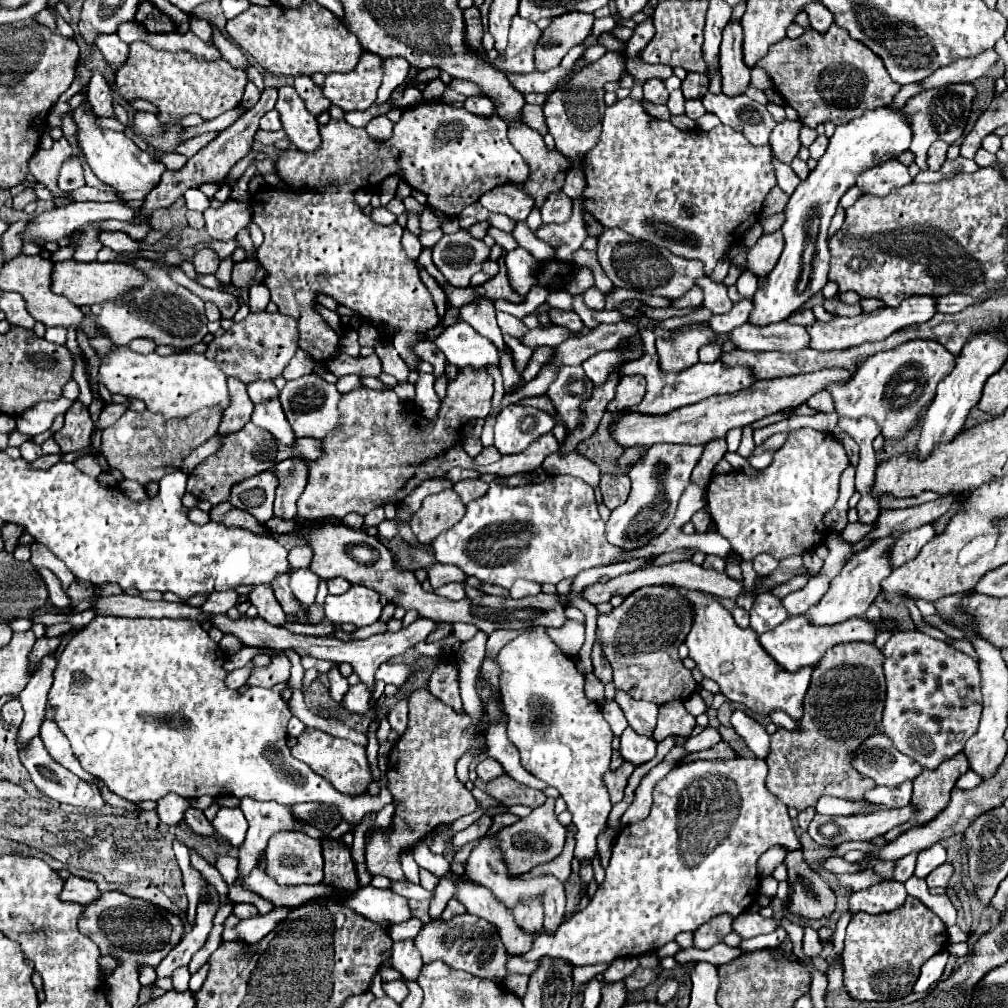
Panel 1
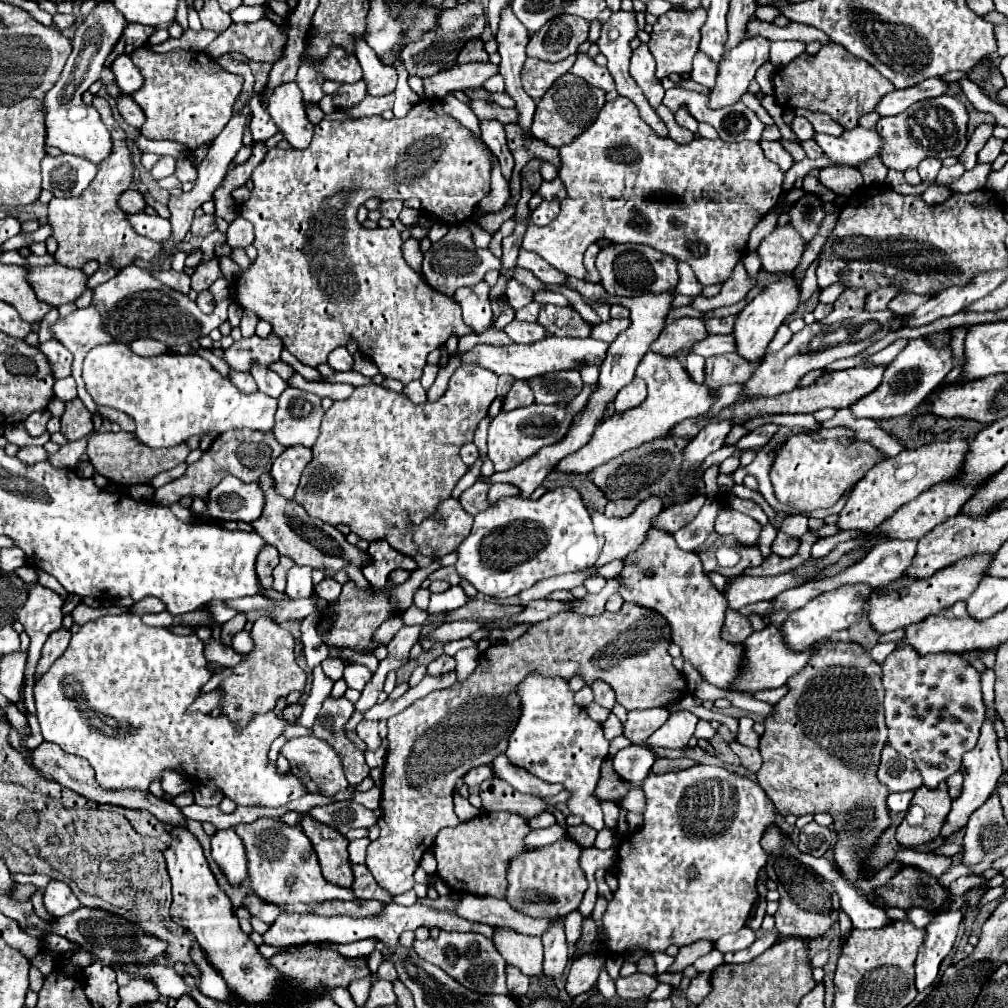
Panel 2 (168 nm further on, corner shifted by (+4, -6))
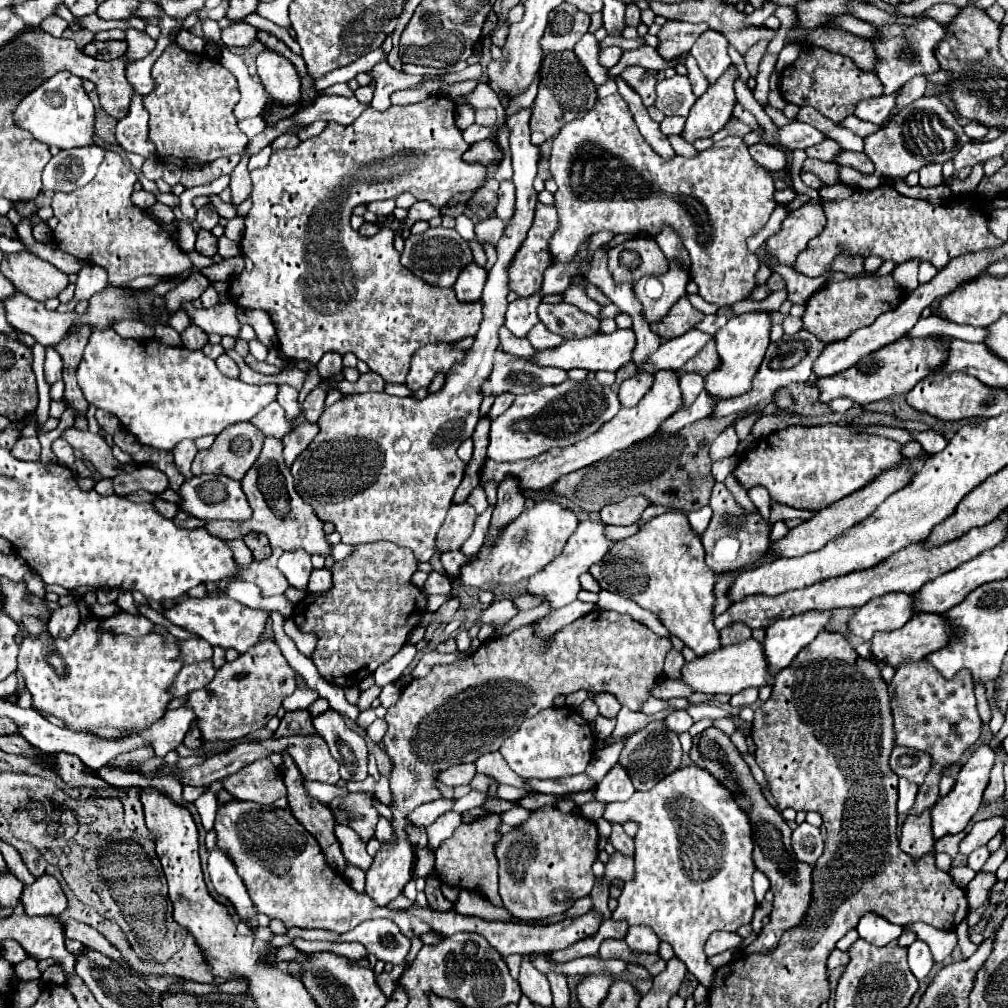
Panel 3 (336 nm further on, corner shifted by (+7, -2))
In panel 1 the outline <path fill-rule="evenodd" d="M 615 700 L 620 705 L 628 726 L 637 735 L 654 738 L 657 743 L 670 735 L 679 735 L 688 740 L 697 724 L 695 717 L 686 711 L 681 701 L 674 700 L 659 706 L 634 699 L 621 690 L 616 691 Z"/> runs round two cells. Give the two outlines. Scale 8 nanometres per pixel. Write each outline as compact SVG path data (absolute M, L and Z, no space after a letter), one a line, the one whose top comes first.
M617 690L616 703L624 713L628 726L630 726L637 735L653 738L653 733L657 724L659 705L641 701L630 697L625 691Z
M674 700L659 706L653 738L657 743L670 735L679 735L688 740L696 724L695 717L686 711L683 702Z

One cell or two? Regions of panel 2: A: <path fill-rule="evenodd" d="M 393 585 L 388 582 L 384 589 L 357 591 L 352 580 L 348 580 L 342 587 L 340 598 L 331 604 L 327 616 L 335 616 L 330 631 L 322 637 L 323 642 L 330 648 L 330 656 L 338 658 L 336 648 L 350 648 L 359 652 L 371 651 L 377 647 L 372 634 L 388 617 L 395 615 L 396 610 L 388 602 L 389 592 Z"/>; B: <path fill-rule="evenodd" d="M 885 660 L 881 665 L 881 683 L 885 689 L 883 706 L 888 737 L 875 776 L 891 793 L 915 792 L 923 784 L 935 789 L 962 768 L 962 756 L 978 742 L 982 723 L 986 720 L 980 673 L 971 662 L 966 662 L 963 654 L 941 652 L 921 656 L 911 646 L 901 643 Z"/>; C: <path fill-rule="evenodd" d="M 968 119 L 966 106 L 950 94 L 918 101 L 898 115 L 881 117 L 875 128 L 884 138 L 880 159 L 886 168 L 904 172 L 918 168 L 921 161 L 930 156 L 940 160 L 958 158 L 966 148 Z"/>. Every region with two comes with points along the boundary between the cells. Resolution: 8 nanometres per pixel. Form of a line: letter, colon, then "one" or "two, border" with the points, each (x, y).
A: one
B: two, border (887, 744), (903, 757), (909, 758), (913, 762), (923, 783)
C: one

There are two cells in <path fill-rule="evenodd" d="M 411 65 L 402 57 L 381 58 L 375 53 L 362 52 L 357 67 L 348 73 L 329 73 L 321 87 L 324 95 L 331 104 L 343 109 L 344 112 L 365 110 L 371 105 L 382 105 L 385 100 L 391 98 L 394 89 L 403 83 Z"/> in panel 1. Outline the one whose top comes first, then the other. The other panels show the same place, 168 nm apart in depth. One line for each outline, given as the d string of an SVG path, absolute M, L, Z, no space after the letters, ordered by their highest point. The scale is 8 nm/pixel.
M364 50L353 71L329 73L321 88L331 104L344 112L365 110L375 105L382 76L382 58Z
M402 57L382 58L382 84L377 91L375 105L382 105L385 100L391 98L394 89L403 83L411 65Z

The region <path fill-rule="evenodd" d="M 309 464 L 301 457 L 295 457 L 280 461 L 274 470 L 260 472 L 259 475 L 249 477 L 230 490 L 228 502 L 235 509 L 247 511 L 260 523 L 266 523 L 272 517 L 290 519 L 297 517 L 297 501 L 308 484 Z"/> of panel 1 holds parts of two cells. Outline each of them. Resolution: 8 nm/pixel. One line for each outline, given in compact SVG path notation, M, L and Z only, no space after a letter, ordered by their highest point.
M301 457L280 461L274 467L278 487L273 507L275 517L290 519L297 517L297 501L308 484L309 464Z
M273 470L260 472L249 477L230 490L228 502L235 509L247 511L260 523L266 523L274 517L275 492L278 487Z

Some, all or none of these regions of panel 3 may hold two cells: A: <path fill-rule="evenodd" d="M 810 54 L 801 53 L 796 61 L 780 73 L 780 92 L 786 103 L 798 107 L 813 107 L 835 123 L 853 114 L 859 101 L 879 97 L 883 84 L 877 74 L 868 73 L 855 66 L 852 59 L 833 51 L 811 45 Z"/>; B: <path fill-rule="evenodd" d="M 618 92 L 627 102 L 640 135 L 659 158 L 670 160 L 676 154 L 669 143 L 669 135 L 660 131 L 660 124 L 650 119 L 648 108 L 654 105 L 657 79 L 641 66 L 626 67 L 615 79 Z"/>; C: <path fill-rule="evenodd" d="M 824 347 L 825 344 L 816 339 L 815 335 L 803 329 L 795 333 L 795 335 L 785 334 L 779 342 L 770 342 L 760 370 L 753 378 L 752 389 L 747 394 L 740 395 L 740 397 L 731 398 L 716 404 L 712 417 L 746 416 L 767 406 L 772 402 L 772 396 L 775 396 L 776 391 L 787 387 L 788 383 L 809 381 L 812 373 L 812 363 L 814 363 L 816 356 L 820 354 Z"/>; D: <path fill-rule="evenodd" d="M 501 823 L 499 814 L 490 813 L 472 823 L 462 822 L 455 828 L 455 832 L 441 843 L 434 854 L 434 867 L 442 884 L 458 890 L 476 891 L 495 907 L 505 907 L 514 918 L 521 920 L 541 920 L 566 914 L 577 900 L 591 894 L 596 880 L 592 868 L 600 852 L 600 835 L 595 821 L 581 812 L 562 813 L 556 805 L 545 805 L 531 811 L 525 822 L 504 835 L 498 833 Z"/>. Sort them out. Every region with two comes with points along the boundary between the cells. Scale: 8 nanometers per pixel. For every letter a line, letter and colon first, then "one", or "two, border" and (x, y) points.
A: one
B: two, border (618, 78), (639, 95), (647, 108)
C: one
D: two, border (502, 835), (494, 843), (493, 850), (497, 862), (497, 891), (504, 906)

